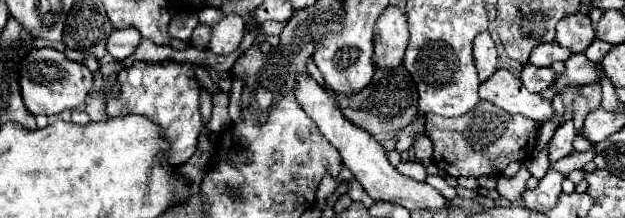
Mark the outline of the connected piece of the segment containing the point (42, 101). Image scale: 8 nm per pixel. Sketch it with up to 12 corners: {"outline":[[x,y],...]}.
{"outline":[[55,48],[19,62],[33,116],[75,110],[93,88],[89,68]]}

